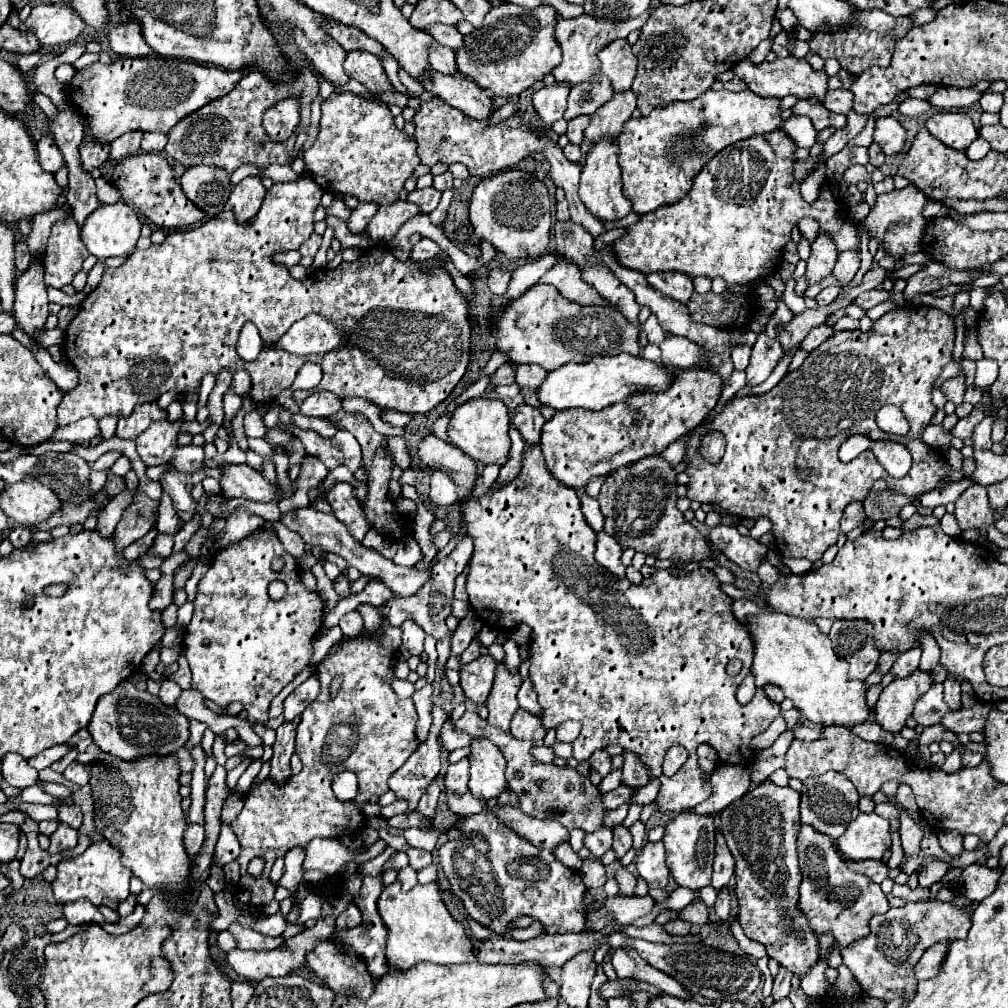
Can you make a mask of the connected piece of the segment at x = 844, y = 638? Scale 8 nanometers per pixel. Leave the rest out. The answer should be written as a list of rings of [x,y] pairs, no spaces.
[[[836,620],[832,624],[832,630],[828,636],[834,644],[834,652],[838,654],[838,658],[846,658],[846,662],[850,664],[850,676],[852,678],[866,680],[874,672],[880,652],[872,646],[874,644],[874,630],[866,620],[842,620],[842,622]]]

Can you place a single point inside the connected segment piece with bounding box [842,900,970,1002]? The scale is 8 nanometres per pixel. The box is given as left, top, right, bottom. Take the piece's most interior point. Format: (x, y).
(883, 963)

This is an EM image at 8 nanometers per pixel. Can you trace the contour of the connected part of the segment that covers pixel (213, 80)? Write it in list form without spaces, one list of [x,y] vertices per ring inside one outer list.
[[[146,56],[146,58],[118,58],[112,64],[96,62],[78,70],[68,86],[68,96],[90,126],[90,136],[96,142],[110,144],[126,132],[164,132],[178,124],[178,120],[200,110],[210,100],[222,98],[240,78],[242,70],[230,72],[214,66],[202,66],[186,60]]]

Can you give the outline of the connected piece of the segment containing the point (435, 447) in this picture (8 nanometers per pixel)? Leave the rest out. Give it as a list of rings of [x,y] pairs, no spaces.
[[[428,436],[418,444],[418,454],[424,466],[436,468],[446,472],[458,486],[458,498],[466,500],[470,498],[470,492],[480,476],[478,466],[474,460],[468,458],[462,450],[458,450],[452,444],[442,442],[436,436]]]

